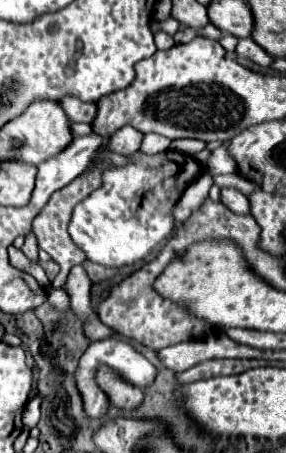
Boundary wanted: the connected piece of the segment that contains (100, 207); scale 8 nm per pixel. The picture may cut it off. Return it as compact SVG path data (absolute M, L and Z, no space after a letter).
M137 151L129 155L129 159L131 163L127 167L119 169L111 167L103 173L103 185L75 207L73 219L69 223L69 235L87 253L87 259L105 267L133 265L139 259L147 259L159 243L167 241L175 229L175 219L171 217L171 209L179 201L179 191L201 175L201 165L197 165L197 161L189 155L183 155L183 175L181 175L181 165L167 159L165 153L143 155L141 151Z

